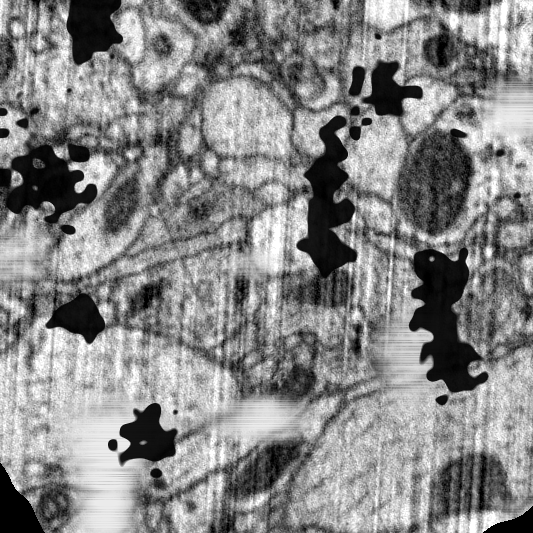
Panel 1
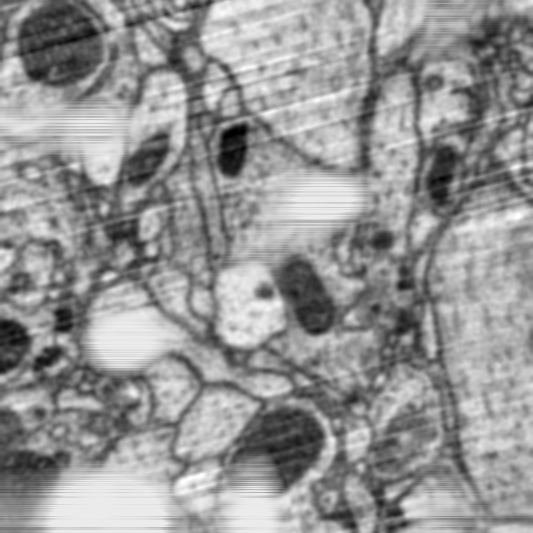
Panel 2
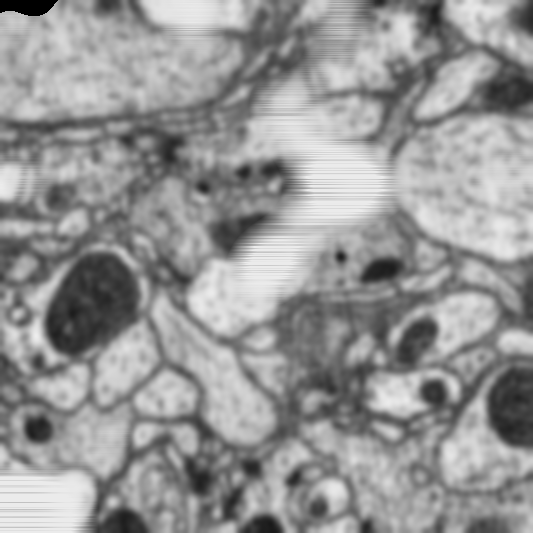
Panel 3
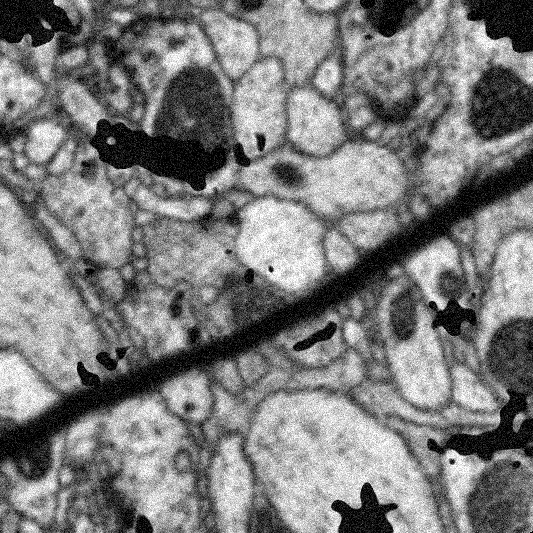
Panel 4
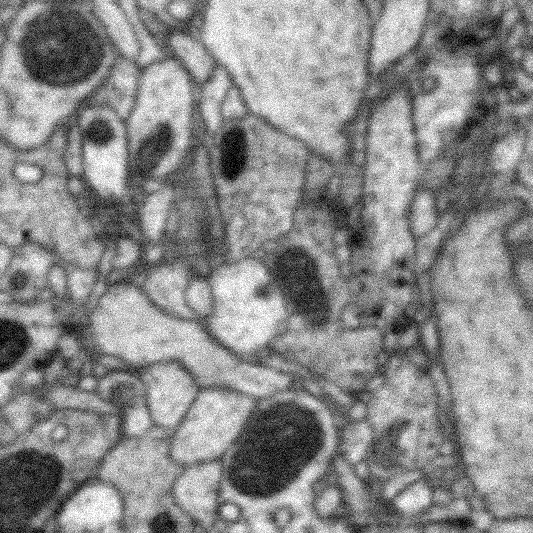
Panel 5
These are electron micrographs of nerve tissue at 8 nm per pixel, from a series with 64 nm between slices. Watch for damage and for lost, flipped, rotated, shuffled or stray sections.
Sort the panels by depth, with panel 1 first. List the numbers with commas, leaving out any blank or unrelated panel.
1, 2, 5, 3, 4

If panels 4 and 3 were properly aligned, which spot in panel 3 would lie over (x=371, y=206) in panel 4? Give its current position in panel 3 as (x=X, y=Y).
(x=258, y=391)

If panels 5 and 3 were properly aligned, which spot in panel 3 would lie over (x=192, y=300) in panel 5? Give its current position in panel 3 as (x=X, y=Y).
(x=253, y=346)

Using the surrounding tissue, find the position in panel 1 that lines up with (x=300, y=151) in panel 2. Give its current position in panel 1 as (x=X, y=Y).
(x=183, y=353)

